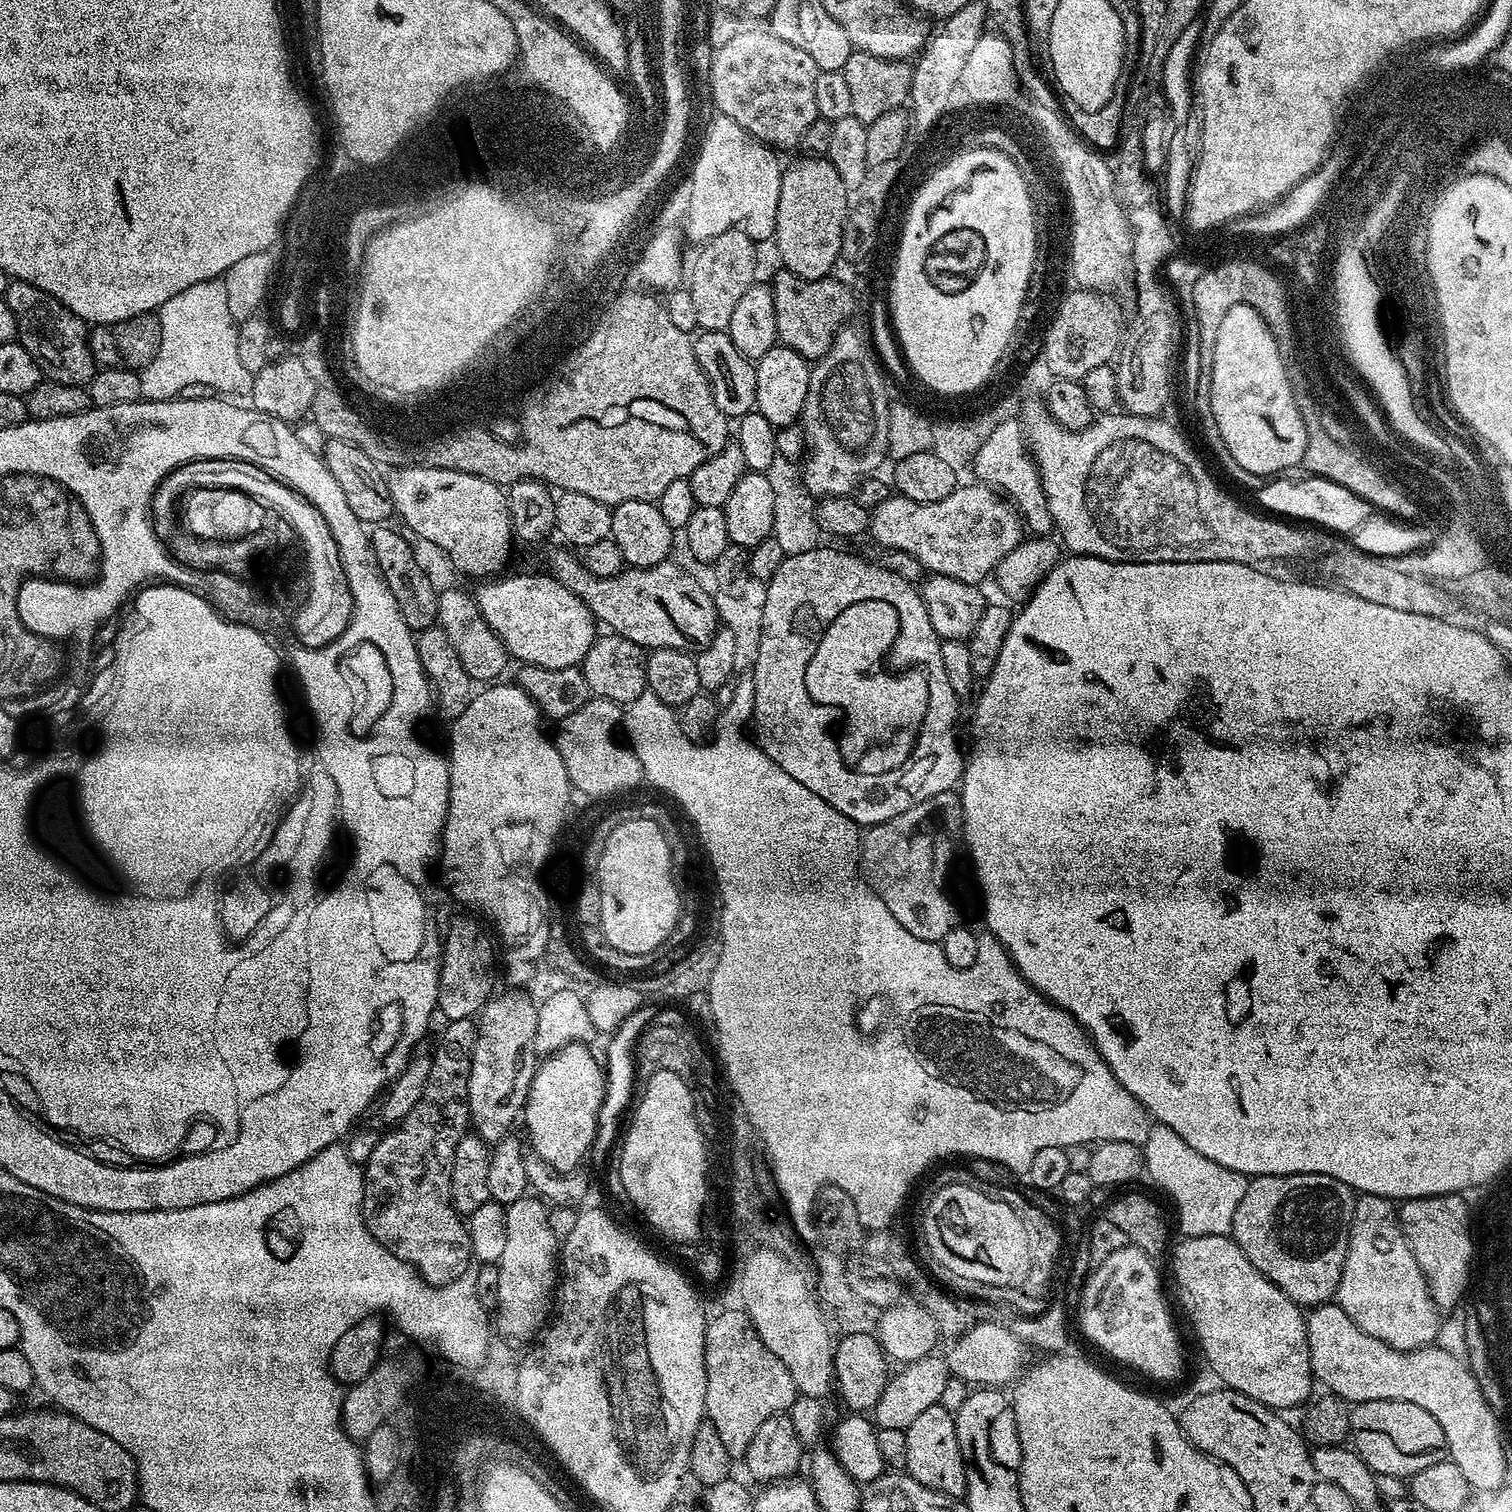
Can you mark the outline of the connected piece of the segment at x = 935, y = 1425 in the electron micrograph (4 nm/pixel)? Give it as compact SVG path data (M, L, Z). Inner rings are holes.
M940 1402L930 1406L906 1429L906 1472L918 1482L922 1482L922 1486L930 1486L930 1490L960 1498L966 1493L964 1459L956 1437L956 1417L943 1406Z

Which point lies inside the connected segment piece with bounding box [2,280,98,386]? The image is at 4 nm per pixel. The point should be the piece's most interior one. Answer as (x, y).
(58, 339)

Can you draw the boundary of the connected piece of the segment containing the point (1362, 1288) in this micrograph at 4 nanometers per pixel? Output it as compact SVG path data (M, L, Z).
M1361 1195L1356 1201L1356 1208L1352 1212L1352 1224L1348 1228L1348 1249L1344 1259L1344 1269L1336 1287L1334 1300L1342 1310L1346 1310L1348 1317L1367 1336L1378 1338L1392 1348L1409 1352L1415 1348L1431 1345L1435 1341L1432 1339L1440 1328L1441 1313L1428 1301L1416 1265L1408 1255L1408 1250L1403 1248L1397 1205L1385 1196Z

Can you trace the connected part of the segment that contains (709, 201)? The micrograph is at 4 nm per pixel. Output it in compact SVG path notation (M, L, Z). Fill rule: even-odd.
M732 119L731 122L726 120L718 120L710 130L708 134L708 140L703 143L699 143L692 167L691 172L696 176L696 196L692 198L692 210L690 210L690 234L692 236L704 236L708 241L717 237L718 234L725 233L730 228L737 228L742 226L742 230L747 234L749 238L753 240L753 243L762 244L762 242L768 240L771 241L775 237L776 224L777 224L777 210L778 210L778 197L781 194L781 178L783 176L782 163L780 164L777 156L779 156L773 149L769 148L768 145L761 143L760 140L754 139L753 136L740 126Z

